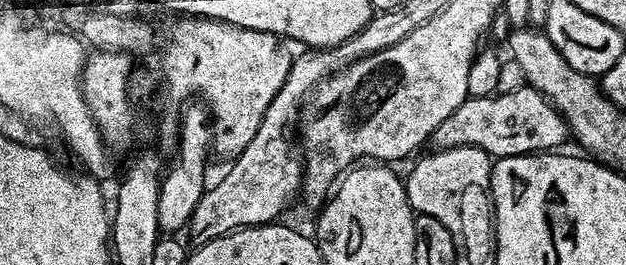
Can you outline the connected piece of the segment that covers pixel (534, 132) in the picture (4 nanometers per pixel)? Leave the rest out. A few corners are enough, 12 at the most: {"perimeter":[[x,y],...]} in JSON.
{"perimeter":[[529,87],[467,97],[435,150],[554,151],[566,121]]}

